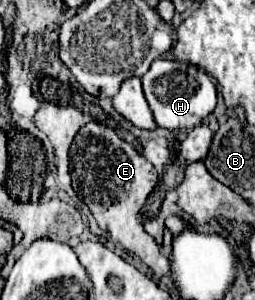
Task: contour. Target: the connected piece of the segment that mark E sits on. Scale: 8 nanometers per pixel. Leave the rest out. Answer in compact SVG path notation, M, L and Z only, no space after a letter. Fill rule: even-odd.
M90 121L78 131L78 137L74 137L74 145L70 147L70 175L74 189L92 211L100 229L128 253L140 257L140 261L154 271L154 279L168 277L170 261L162 257L160 247L138 221L138 213L144 207L146 197L158 183L156 169L132 145L122 141L114 129Z

